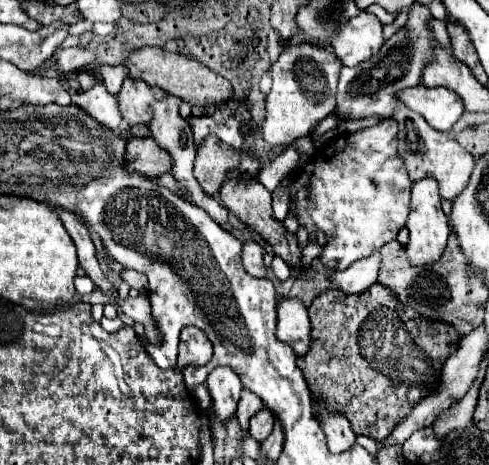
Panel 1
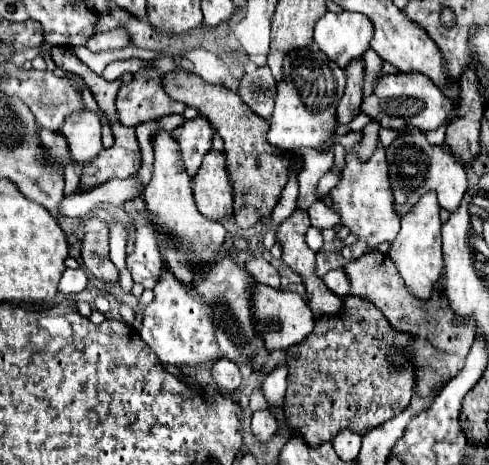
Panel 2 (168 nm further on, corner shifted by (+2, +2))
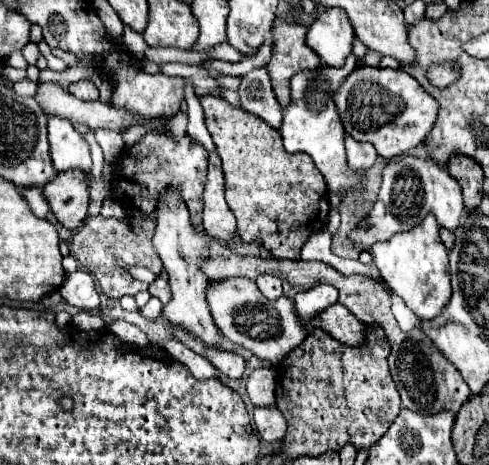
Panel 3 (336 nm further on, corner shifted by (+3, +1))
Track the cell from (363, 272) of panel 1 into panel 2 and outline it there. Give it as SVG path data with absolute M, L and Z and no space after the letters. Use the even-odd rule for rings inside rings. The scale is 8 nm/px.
M341 268L331 270L323 276L323 284L337 296L345 296L349 292L349 280Z

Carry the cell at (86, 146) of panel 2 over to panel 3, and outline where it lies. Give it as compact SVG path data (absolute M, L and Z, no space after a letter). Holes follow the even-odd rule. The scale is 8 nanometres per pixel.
M50 119L48 121L48 139L50 139L50 157L54 159L54 167L58 171L82 169L90 173L90 145L80 131L66 119Z

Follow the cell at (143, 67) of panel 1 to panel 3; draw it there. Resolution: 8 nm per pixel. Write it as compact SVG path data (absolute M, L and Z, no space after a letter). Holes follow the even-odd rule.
M202 95L198 99L222 159L226 201L238 219L238 235L242 241L262 241L274 257L298 259L310 231L324 229L328 221L330 205L324 203L328 189L322 173L314 167L310 155L286 153L278 129L256 115L248 115L220 95Z

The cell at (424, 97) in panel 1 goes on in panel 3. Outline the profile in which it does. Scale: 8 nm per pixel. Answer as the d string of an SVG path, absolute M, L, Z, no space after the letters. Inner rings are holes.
M360 65L340 87L336 103L344 129L356 141L370 141L386 159L408 153L422 143L438 115L438 101L404 69Z

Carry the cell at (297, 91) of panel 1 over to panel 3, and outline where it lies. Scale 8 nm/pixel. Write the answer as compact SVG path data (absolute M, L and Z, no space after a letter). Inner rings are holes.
M350 55L346 65L336 69L328 65L320 65L316 69L302 69L290 79L290 105L284 109L280 135L284 141L284 149L290 153L304 151L312 157L320 173L328 183L328 191L342 191L342 189L362 189L362 181L356 171L350 171L346 165L346 151L344 151L344 127L334 103L334 93L346 81L346 77L354 71L356 57Z

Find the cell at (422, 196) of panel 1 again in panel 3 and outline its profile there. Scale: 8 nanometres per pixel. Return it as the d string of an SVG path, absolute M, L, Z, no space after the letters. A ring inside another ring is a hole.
M426 215L410 231L402 231L388 241L378 241L370 247L374 263L380 269L386 285L400 295L406 305L420 319L434 319L450 299L450 267L448 251L440 239L438 223L434 215Z

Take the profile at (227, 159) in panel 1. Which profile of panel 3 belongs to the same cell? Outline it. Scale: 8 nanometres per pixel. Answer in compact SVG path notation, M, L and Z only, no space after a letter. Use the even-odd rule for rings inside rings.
M210 153L210 163L208 163L202 227L208 235L218 237L222 241L230 241L236 233L236 217L224 199L224 177L220 167L220 157L216 153Z

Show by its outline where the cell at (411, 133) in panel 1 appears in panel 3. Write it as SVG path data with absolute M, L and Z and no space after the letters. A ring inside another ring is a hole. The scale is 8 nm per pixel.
M398 155L390 159L384 167L384 181L378 191L378 199L368 215L370 229L354 229L348 237L362 249L370 249L376 241L386 241L398 231L408 231L418 221L424 219L424 215L434 213L440 227L446 227L454 231L460 225L460 217L464 215L464 203L462 203L462 189L460 183L446 171L446 165L434 161L434 159L422 159L412 155Z

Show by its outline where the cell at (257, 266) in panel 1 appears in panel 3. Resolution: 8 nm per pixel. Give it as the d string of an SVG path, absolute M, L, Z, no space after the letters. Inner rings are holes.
M260 275L256 279L258 289L262 291L262 295L266 295L268 299L278 299L282 295L282 281L274 275Z

